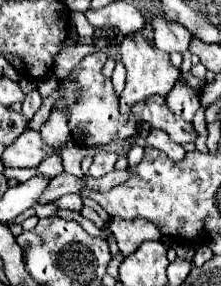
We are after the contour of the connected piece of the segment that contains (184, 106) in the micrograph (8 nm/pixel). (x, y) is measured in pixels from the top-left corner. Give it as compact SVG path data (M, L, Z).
M178 78L174 90L166 96L166 100L168 100L168 106L188 122L192 122L194 114L200 108L200 98L194 92L190 92L190 88L186 88L182 78Z

